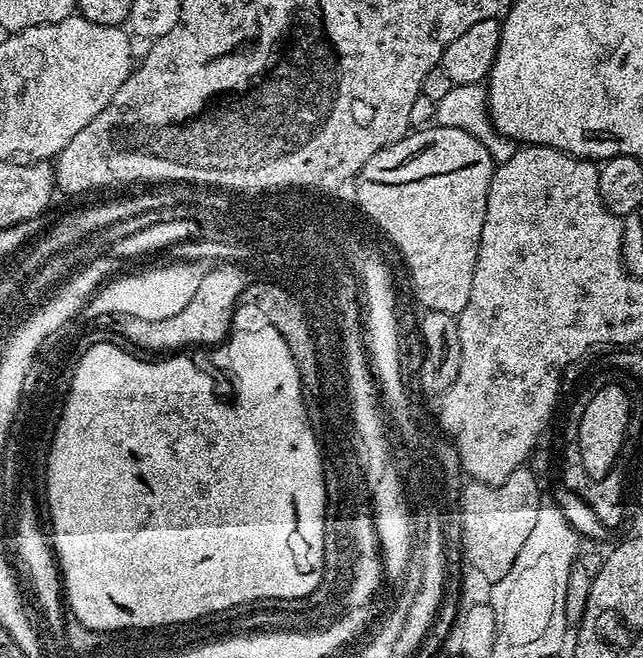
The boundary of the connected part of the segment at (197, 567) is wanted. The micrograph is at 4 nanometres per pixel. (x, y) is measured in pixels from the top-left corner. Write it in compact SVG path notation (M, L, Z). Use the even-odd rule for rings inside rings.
M241 322L238 326L237 341L230 357L232 376L236 379L236 397L227 404L216 397L217 385L210 378L196 371L191 363L172 361L167 362L138 362L132 357L132 352L123 352L116 344L98 343L86 350L79 361L79 371L74 373L72 396L66 398L66 411L63 422L58 422L56 432L56 448L50 453L50 499L52 512L56 512L56 541L58 555L64 556L66 569L66 594L72 595L72 608L80 612L80 620L92 628L124 628L127 625L160 624L162 620L184 620L184 616L196 616L196 612L208 612L208 608L224 608L224 604L237 604L240 600L252 600L252 596L300 596L300 592L308 592L308 588L316 588L324 576L324 551L320 548L320 531L324 529L326 518L326 490L320 488L320 460L316 457L316 444L312 440L312 431L304 424L299 413L298 370L292 368L292 356L286 356L284 340L276 336L275 330L267 322L253 324Z

